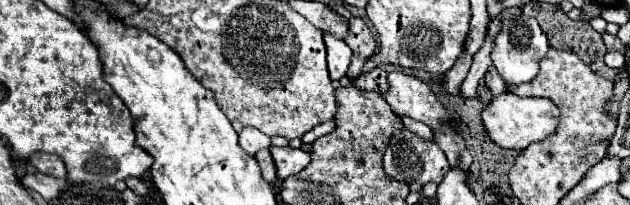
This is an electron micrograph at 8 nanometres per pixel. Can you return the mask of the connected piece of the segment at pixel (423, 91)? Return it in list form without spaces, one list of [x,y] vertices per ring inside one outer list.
[[[392,72],[388,74],[388,82],[390,92],[384,94],[384,98],[394,112],[420,120],[432,130],[438,128],[438,124],[448,122],[448,112],[440,102],[436,102],[436,96],[422,80],[404,72]]]

